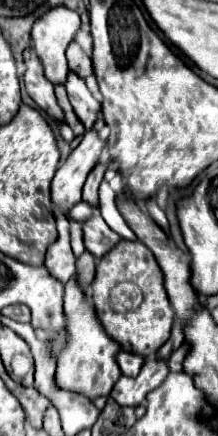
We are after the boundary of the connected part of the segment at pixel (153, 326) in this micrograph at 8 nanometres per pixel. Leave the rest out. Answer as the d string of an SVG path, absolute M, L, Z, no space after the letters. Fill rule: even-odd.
M121 240L117 246L113 246L99 260L95 278L91 282L91 290L93 290L91 298L95 302L95 312L99 314L99 322L103 322L103 330L107 330L107 334L111 334L111 338L115 338L115 342L119 342L119 346L125 352L133 352L145 358L145 356L153 356L167 342L175 312L169 306L169 298L163 286L163 274L159 270L159 264L143 242ZM119 282L133 282L143 292L143 304L133 312L133 316L121 316L115 310L105 310L105 300L109 300L111 288Z

